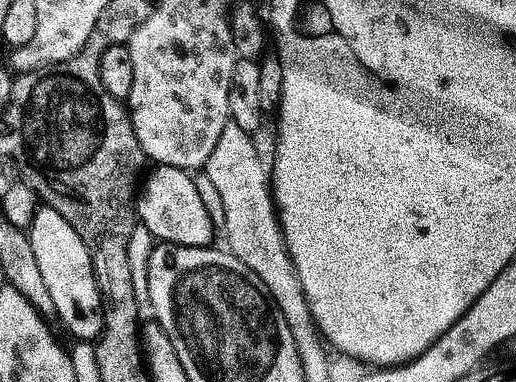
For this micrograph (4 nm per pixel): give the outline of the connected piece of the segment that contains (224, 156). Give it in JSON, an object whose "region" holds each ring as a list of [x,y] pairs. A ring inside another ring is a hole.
{"region":[[[233,122],[229,123],[206,164],[204,176],[210,179],[222,203],[228,249],[237,260],[244,262],[244,266],[248,266],[248,270],[252,270],[252,274],[256,274],[260,282],[264,282],[270,297],[276,306],[280,306],[295,339],[303,342],[315,323],[290,251],[286,248],[286,239],[282,237],[282,225],[272,193],[272,176],[267,161],[255,144],[255,137]]]}

